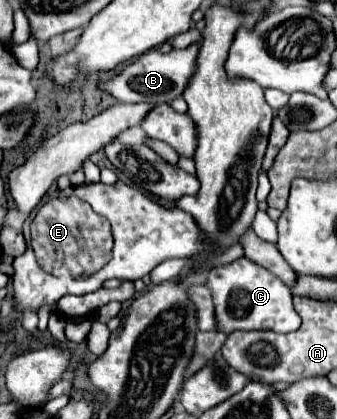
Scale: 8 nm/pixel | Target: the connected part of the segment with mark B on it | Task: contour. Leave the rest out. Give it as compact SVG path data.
M193 44L193 48L187 50L171 50L169 54L161 54L159 50L149 50L141 54L133 64L125 66L115 78L109 78L105 82L99 82L99 90L113 96L117 102L171 102L173 98L181 96L187 80L195 72L195 58L197 58L199 44Z

